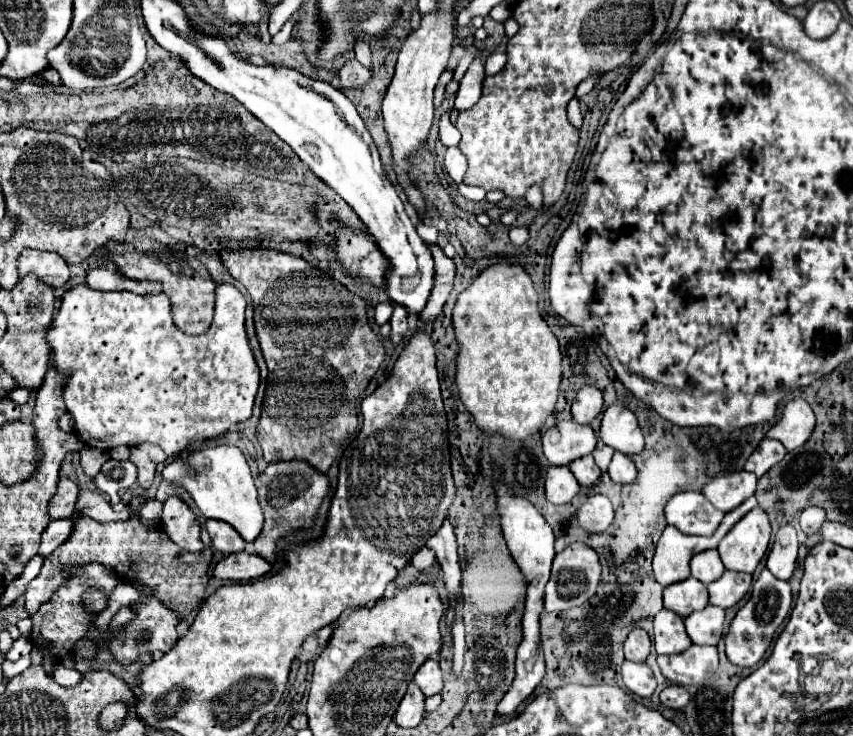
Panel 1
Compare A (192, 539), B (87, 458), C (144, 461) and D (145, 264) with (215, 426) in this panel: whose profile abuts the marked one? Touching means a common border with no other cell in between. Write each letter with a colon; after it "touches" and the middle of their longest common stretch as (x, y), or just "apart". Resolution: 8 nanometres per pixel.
A: apart
B: touches (96, 447)
C: touches (151, 443)
D: touches (173, 314)

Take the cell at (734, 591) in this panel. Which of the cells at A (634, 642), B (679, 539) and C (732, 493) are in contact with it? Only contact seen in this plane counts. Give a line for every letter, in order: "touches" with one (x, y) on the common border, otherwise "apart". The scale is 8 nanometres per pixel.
A: apart
B: apart
C: apart

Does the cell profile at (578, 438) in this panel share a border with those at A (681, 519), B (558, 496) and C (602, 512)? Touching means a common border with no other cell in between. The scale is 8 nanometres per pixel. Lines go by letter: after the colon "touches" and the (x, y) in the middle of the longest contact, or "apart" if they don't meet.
A: apart
B: touches (559, 465)
C: apart

